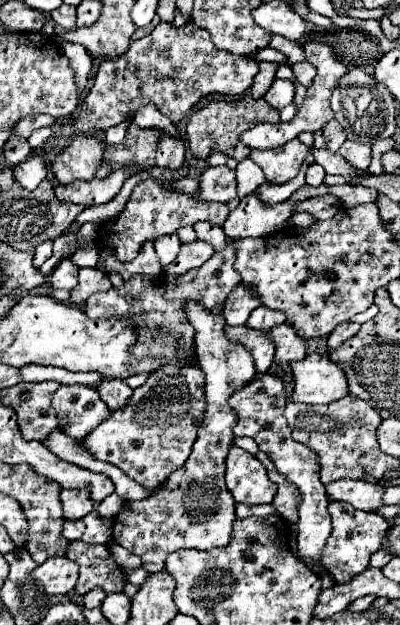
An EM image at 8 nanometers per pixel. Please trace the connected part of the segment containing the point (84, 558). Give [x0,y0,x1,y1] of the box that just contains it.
[66,540,128,596]

